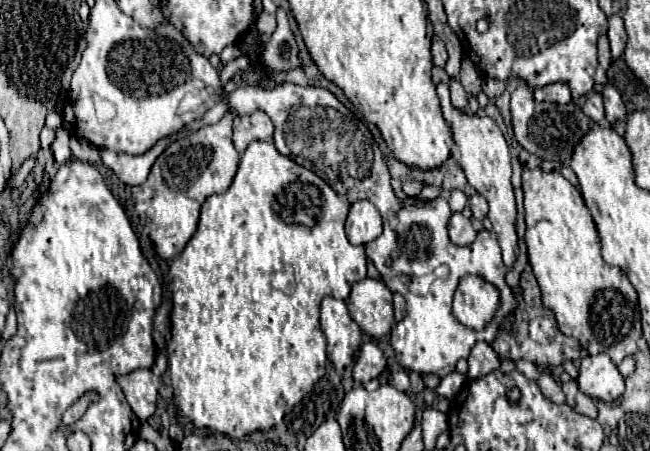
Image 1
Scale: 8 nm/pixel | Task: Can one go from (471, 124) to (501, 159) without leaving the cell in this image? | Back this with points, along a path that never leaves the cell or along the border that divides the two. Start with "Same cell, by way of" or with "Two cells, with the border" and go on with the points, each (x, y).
Same cell, by way of (487, 145), (501, 150)

